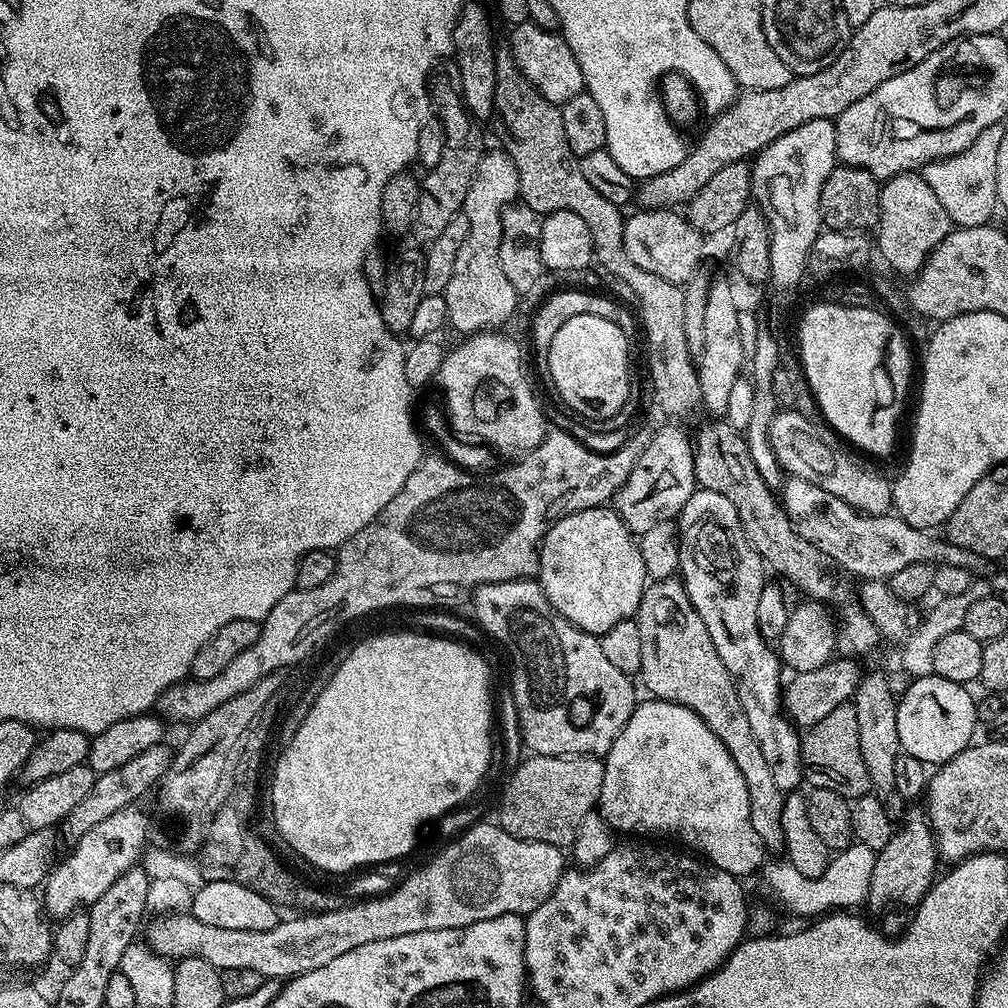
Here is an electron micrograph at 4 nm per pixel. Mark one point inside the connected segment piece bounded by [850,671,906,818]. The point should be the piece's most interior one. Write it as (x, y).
(877, 715)

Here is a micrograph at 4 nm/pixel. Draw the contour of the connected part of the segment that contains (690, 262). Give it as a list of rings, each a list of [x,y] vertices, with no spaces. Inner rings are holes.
[[[666,208],[637,211],[624,221],[624,249],[630,260],[636,266],[642,266],[642,270],[666,278],[666,282],[681,286],[687,284],[690,277],[701,271],[705,237],[679,211]]]

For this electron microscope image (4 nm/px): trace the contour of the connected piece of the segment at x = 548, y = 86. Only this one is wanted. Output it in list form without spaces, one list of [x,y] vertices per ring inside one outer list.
[[[529,22],[515,25],[511,32],[510,47],[514,62],[518,62],[518,70],[522,70],[526,78],[530,78],[530,86],[534,86],[534,90],[538,90],[538,94],[542,94],[546,102],[559,106],[570,102],[574,94],[585,91],[582,66],[578,66],[574,50],[566,46],[559,31],[542,30],[542,26]]]

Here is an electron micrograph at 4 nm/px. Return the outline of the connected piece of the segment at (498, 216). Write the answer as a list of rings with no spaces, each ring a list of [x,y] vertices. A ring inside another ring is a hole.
[[[503,150],[485,151],[478,162],[478,170],[470,182],[470,190],[466,194],[462,214],[468,220],[466,242],[462,242],[462,250],[458,250],[458,258],[454,258],[454,274],[450,274],[450,282],[446,282],[443,298],[448,311],[448,324],[456,327],[460,334],[475,334],[499,329],[516,312],[518,293],[510,286],[510,278],[502,270],[500,261],[500,243],[502,242],[502,216],[504,211],[517,203],[520,194],[518,186],[518,170],[514,170],[514,162]]]

